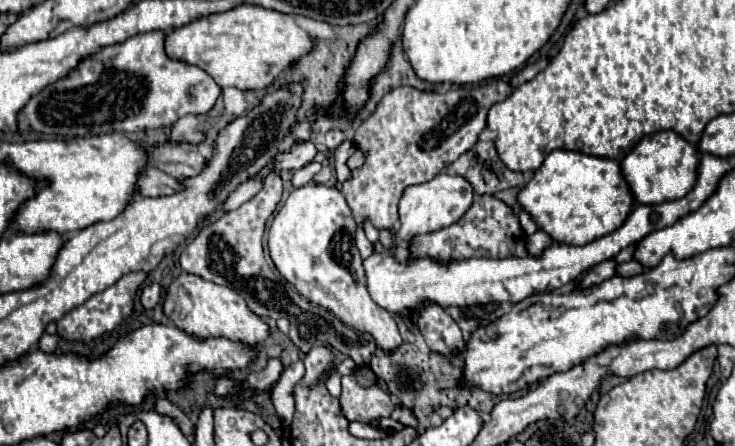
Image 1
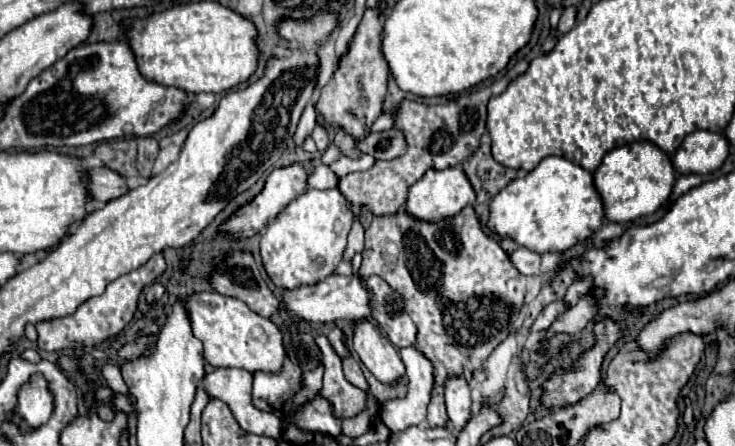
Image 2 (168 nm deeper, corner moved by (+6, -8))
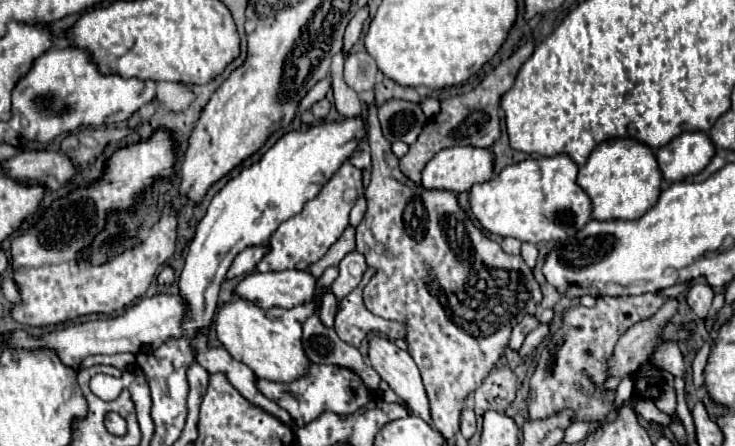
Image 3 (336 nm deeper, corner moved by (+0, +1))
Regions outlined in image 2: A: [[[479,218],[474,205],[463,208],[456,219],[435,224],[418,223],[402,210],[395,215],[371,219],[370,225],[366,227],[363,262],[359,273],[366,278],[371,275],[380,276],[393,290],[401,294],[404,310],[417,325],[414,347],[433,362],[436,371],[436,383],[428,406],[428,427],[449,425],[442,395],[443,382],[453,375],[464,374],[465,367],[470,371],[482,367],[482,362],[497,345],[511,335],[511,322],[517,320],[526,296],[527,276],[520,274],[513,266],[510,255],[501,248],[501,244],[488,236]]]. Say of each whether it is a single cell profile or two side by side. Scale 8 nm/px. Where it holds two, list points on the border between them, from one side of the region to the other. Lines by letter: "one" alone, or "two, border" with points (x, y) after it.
A: one

